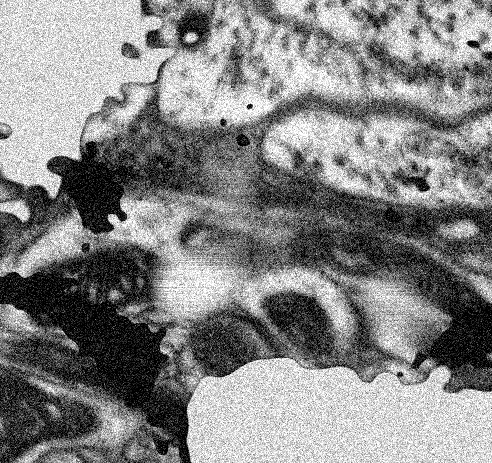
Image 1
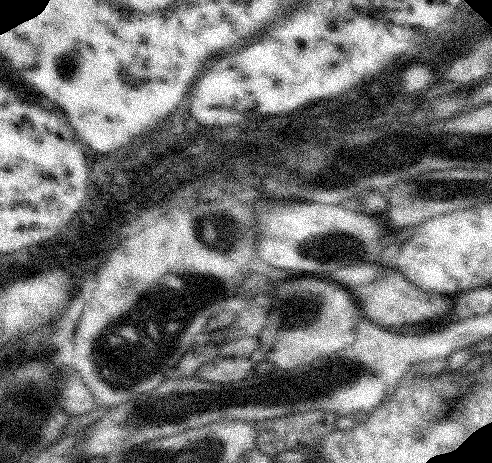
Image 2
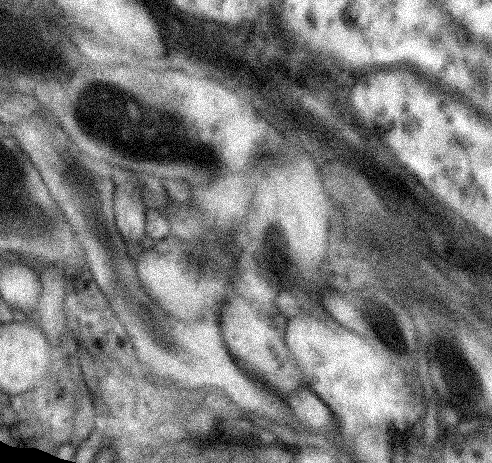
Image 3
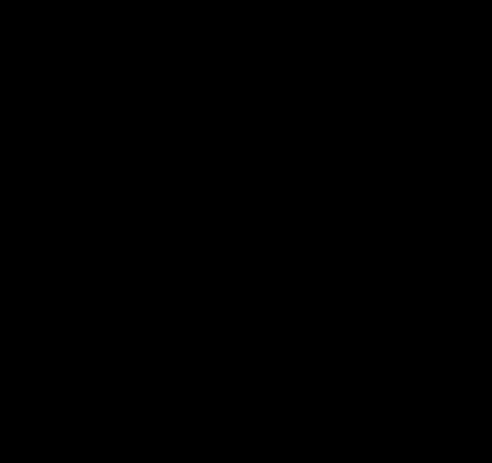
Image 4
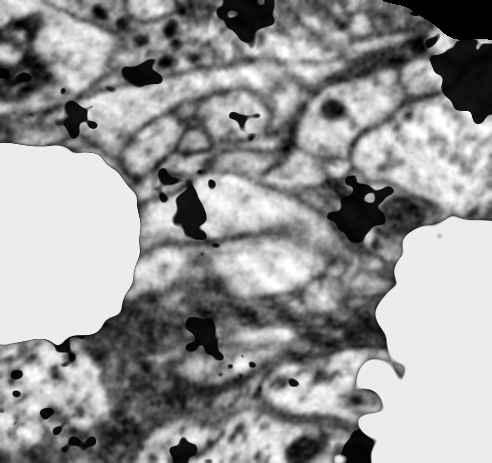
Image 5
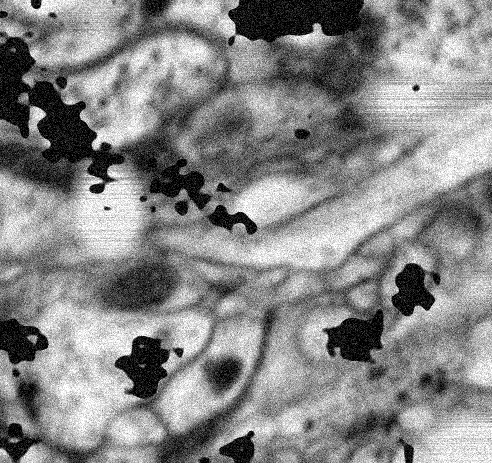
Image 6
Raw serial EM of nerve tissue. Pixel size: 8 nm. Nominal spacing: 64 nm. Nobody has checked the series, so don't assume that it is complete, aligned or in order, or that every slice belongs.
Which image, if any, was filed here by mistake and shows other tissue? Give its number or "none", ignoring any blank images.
none

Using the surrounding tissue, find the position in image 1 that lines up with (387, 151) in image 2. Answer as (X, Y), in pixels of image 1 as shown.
(402, 266)

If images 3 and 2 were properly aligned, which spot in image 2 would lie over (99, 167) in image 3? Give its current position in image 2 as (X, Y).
(167, 384)

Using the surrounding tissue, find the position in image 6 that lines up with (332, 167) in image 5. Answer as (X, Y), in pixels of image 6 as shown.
(229, 307)

